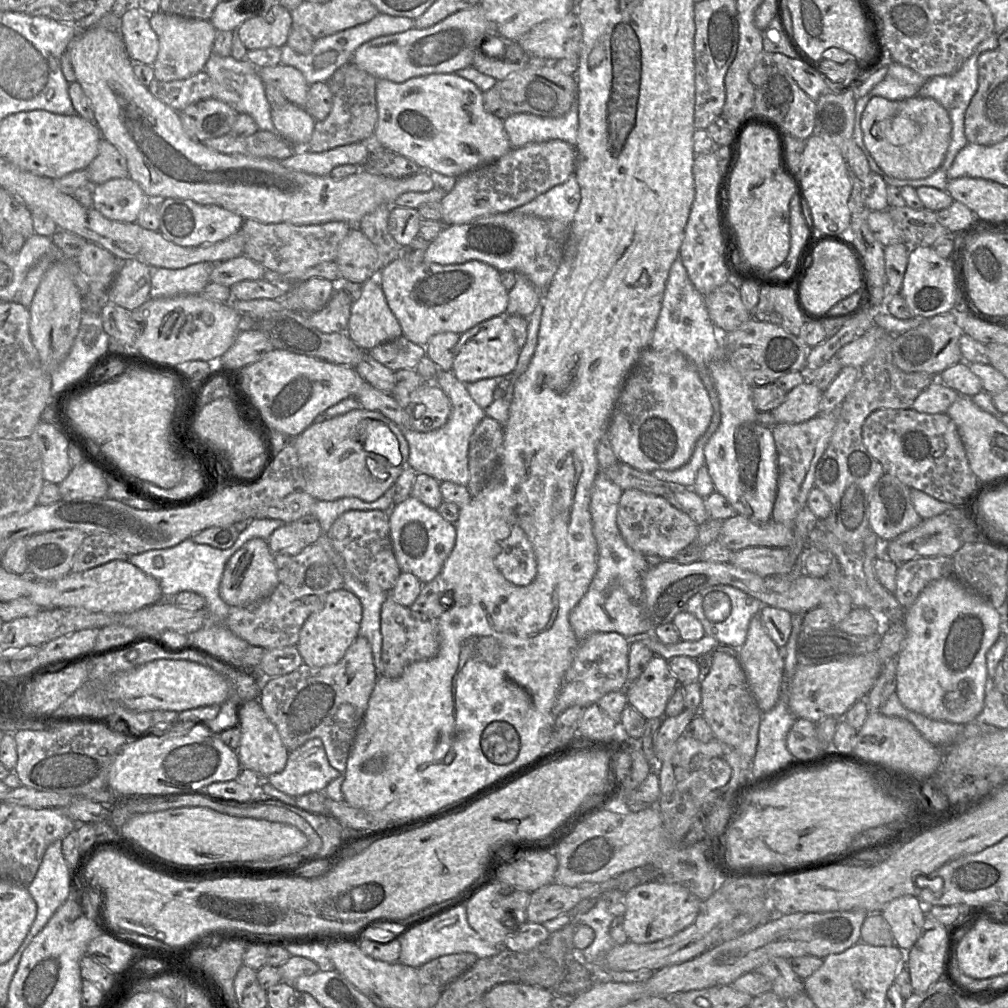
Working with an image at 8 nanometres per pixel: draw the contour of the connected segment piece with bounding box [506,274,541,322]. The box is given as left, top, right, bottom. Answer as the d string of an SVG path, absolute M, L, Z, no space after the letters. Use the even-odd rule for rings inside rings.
M517 274L517 281L509 292L506 314L520 315L528 319L539 304L541 292L523 275Z

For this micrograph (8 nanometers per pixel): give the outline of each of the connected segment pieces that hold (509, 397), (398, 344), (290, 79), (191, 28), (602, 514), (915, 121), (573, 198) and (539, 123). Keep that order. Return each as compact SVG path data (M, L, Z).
M439 370L435 381L428 383L437 384L449 398L451 402L450 417L444 426L430 432L418 432L411 429L403 429L404 436L410 448L408 466L412 467L417 473L428 474L434 477L439 482L450 481L459 485L466 486L470 477L468 468L468 451L470 438L477 425L485 416L495 419L502 426L504 426L509 417L509 406L514 397L515 382L516 380L514 377L512 384L506 391L504 397L498 400L494 399L494 401L484 410L472 399L471 395L466 389L466 384L459 381L452 371Z
M401 335L399 338L382 343L368 351L369 355L390 370L415 369L426 355L424 345L415 344Z
M279 64L258 68L258 75L264 84L276 86L288 102L299 107L305 106L310 85L298 69Z
M160 10L151 14L149 20L159 40L159 51L152 64L155 79L165 82L182 80L204 70L207 60L213 54L218 31L209 20L182 17Z
M600 471L592 487L589 505L593 535L598 547L597 570L586 593L569 614L569 623L578 640L595 632L616 632L631 640L651 633L654 628L644 616L642 607L642 579L650 566L644 555L627 545L617 526L622 492Z
M929 97L904 100L870 99L861 119L863 141L877 165L897 179L922 179L932 175L944 160L951 140L952 123L947 110Z
M574 173L564 183L551 188L510 212L571 224L580 202L580 185Z
M578 101L562 117L545 118L525 113L514 114L504 120L504 127L512 149L554 140L562 140L576 146L579 128Z

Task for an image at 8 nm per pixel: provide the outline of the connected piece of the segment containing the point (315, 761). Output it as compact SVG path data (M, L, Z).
M312 738L297 749L288 753L286 767L280 773L262 780L262 794L259 798L271 797L290 806L296 806L295 798L309 792L324 792L327 785L342 773L333 768L327 758L320 738Z

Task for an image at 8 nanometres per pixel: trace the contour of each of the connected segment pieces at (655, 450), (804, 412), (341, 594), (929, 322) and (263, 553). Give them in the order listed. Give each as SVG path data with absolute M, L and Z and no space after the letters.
M645 349L629 373L612 412L607 437L619 462L643 472L684 466L713 415L695 365L678 351Z
M803 382L787 393L785 400L772 410L776 423L801 423L819 413L824 391L811 382Z
M342 588L326 594L323 608L311 614L300 630L297 648L304 663L310 667L338 663L359 635L362 612L360 599L351 591Z
M951 312L925 318L917 327L895 337L892 342L893 362L904 372L939 375L946 368L963 360L959 347L959 339L963 334L956 316Z
M253 538L226 563L220 583L220 596L229 606L246 607L268 597L277 584L275 555L271 552L268 541L262 538Z

